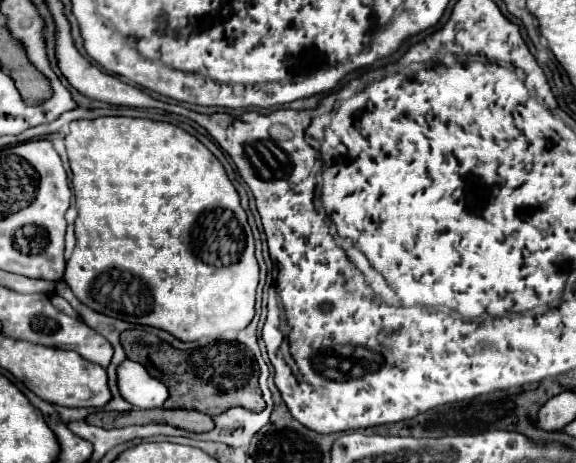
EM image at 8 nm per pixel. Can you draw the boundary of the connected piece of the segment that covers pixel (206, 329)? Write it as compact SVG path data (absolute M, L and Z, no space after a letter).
M103 116L95 120L71 122L67 130L69 132L65 134L65 148L73 170L73 192L77 208L77 218L75 218L77 244L71 260L67 262L63 280L71 286L73 294L85 306L101 314L121 318L131 324L161 328L183 342L195 342L199 338L217 336L227 330L243 330L255 314L253 306L255 306L255 288L259 282L259 266L255 260L255 240L251 226L247 224L247 214L239 204L239 194L231 184L231 180L227 178L223 164L195 136L167 122L153 122L153 120L125 118L125 116Z

